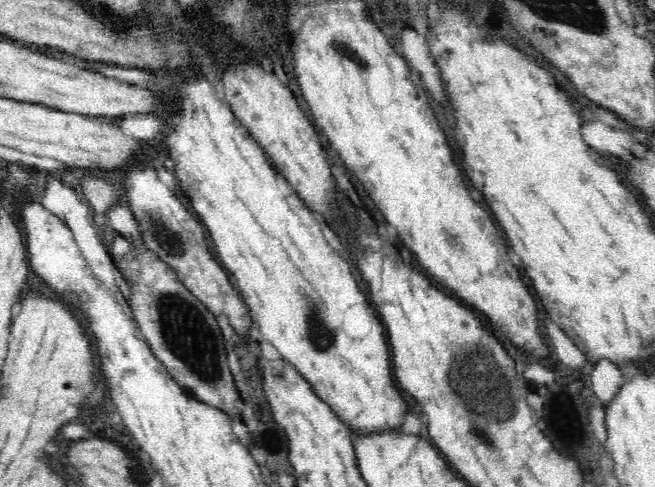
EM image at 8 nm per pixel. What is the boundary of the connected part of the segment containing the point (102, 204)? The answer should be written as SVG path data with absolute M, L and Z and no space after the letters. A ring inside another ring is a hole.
M84 175L81 179L81 185L77 188L83 194L83 198L88 201L95 216L108 214L112 206L126 200L114 184L109 184L96 175Z

